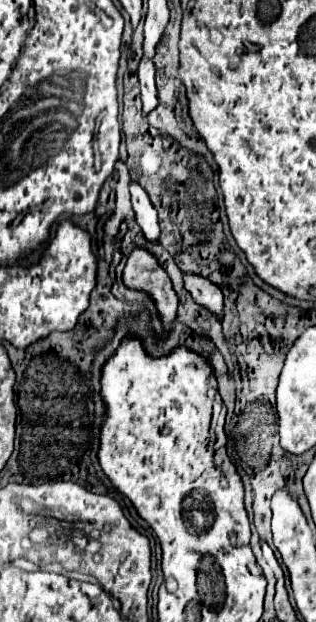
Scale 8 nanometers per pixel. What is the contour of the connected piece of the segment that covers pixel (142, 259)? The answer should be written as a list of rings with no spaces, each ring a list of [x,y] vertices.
[[[133,247],[123,269],[123,283],[131,289],[147,291],[157,303],[157,311],[165,323],[165,329],[171,327],[177,315],[179,299],[173,291],[167,271],[161,267],[157,257],[143,247]]]

